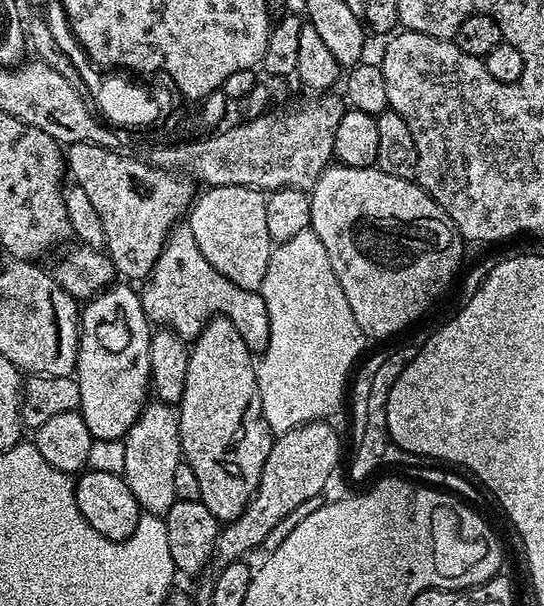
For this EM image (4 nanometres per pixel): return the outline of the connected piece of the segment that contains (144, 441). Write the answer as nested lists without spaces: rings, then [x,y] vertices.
[[[159,401],[149,402],[140,411],[134,425],[123,438],[126,461],[122,477],[134,493],[141,512],[163,517],[176,503],[176,474],[182,471],[180,449],[180,416],[175,406]]]

